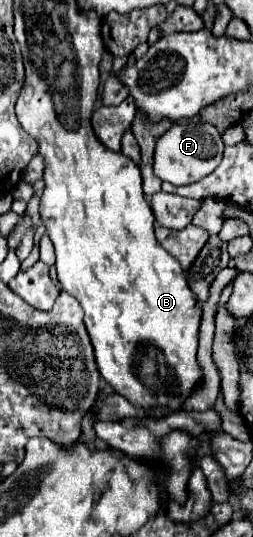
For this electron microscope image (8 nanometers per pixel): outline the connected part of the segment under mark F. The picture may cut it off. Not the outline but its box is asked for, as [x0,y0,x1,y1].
[154,122,224,186]

